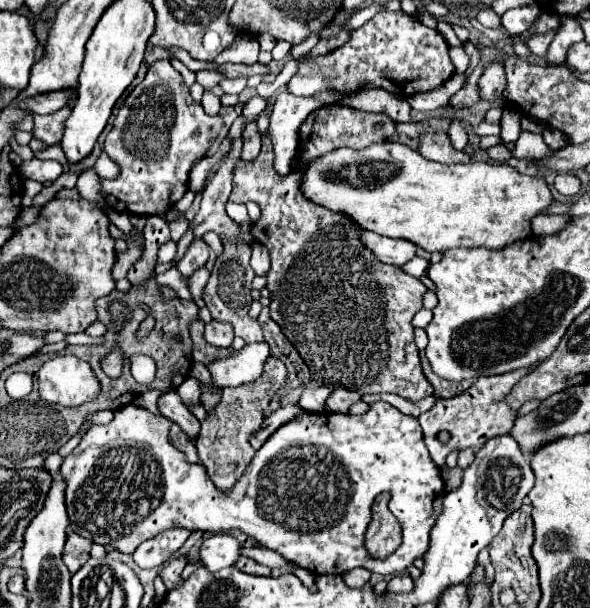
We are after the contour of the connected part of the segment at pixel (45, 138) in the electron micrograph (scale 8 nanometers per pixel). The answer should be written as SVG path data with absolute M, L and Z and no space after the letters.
M65 105L55 113L46 115L45 122L40 122L40 115L33 114L34 128L32 128L32 136L40 142L44 142L46 146L58 144L64 134L64 122L70 115L70 106Z

